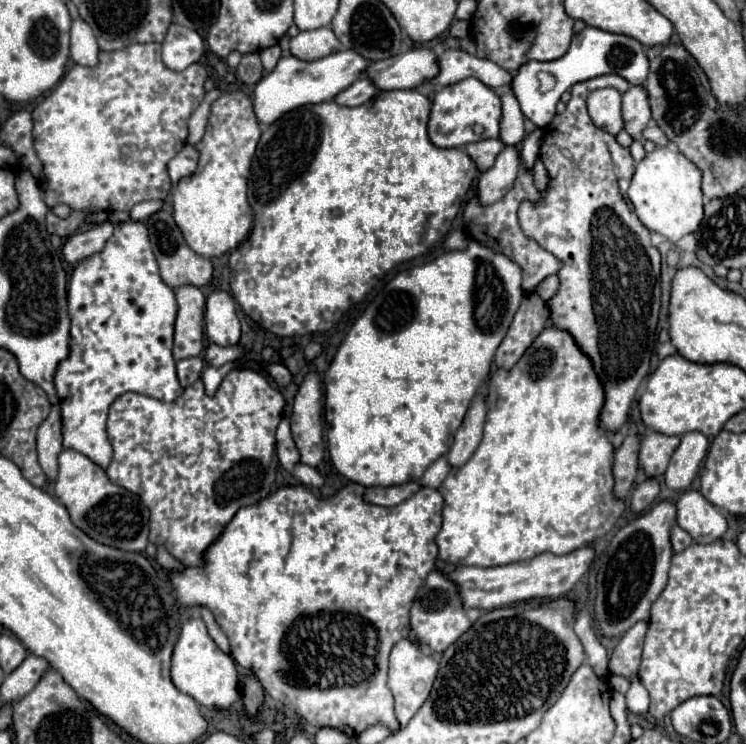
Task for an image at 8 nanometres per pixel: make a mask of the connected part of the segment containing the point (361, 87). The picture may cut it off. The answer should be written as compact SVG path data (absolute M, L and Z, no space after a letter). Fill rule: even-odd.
M360 77L356 79L348 89L344 89L342 93L338 93L334 97L334 101L338 105L346 105L346 107L356 107L356 105L364 105L366 101L370 101L376 95L376 87L370 83L370 79Z

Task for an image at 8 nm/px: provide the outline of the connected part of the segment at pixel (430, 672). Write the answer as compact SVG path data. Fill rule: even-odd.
M402 639L394 645L392 653L390 653L390 671L388 671L388 687L394 693L396 699L396 715L402 727L406 727L406 723L416 715L416 711L424 705L424 701L430 695L432 683L436 679L438 673L438 663L430 657L424 655L416 643L412 643L410 639Z

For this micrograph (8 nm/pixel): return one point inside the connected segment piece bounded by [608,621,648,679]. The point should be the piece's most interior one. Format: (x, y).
(625, 660)

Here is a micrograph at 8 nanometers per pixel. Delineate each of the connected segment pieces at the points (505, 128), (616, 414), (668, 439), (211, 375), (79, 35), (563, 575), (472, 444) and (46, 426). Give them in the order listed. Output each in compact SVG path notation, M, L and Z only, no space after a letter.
M512 93L502 95L502 119L500 119L500 139L504 145L518 147L524 141L524 115Z
M600 75L576 83L570 89L572 99L568 101L566 113L556 115L550 125L544 127L540 159L552 179L550 189L546 197L538 203L522 201L518 209L518 221L526 237L538 241L540 247L544 247L562 261L562 267L558 271L560 287L556 295L548 301L550 317L556 327L570 331L574 341L592 359L596 375L602 379L606 391L600 425L608 433L612 433L626 423L636 391L650 369L650 355L654 347L654 331L660 309L660 251L652 245L650 231L636 217L634 209L630 209L630 201L626 197L634 173L634 161L629 149L621 146L615 136L590 123L586 99L592 91L602 87L614 87L626 93L630 83L620 75Z
M650 433L642 439L640 445L640 467L650 475L650 477L662 477L672 453L676 451L680 443L678 435L662 435L662 433Z
M226 363L226 365L222 365L220 369L206 367L206 369L202 371L202 383L204 383L206 393L208 393L208 395L214 395L216 389L218 389L218 385L222 383L222 379L224 379L232 369L234 369L234 363Z
M82 19L72 21L70 29L70 57L74 63L84 65L84 67L96 67L98 65L98 43L94 39L94 33Z
M580 547L566 555L554 555L554 553L540 553L532 557L530 561L518 561L508 563L500 567L458 567L448 577L458 583L464 607L476 607L476 609L496 609L504 605L512 605L516 601L528 601L534 597L550 597L558 599L566 595L576 581L588 571L590 563L594 559L592 547Z
M476 395L474 403L470 405L470 409L462 421L462 427L454 435L454 445L448 451L446 459L452 467L464 465L470 459L470 455L476 451L476 447L482 439L484 417L486 417L484 399L482 399L482 395Z
M52 405L48 419L38 427L38 461L50 481L58 475L58 455L62 453L62 431L60 431L60 407Z

